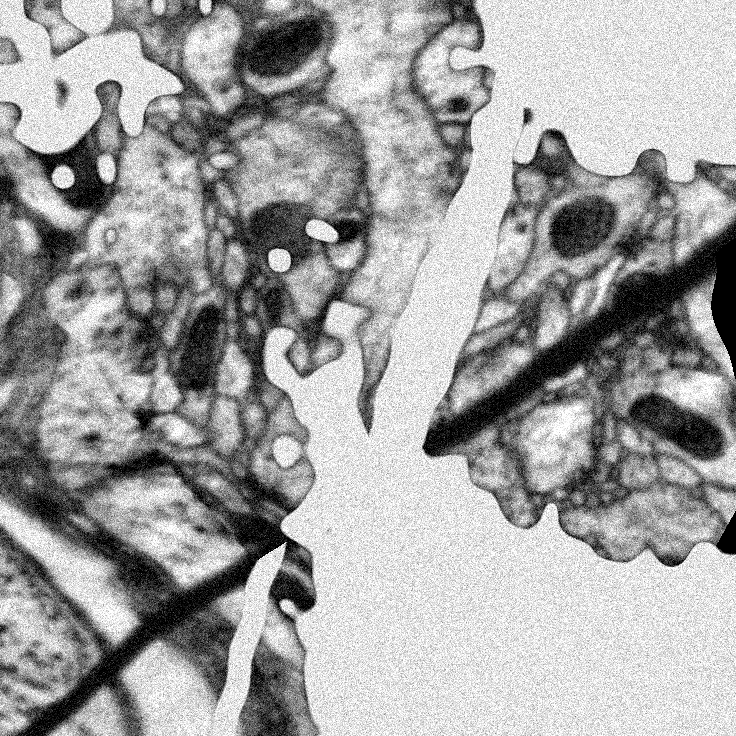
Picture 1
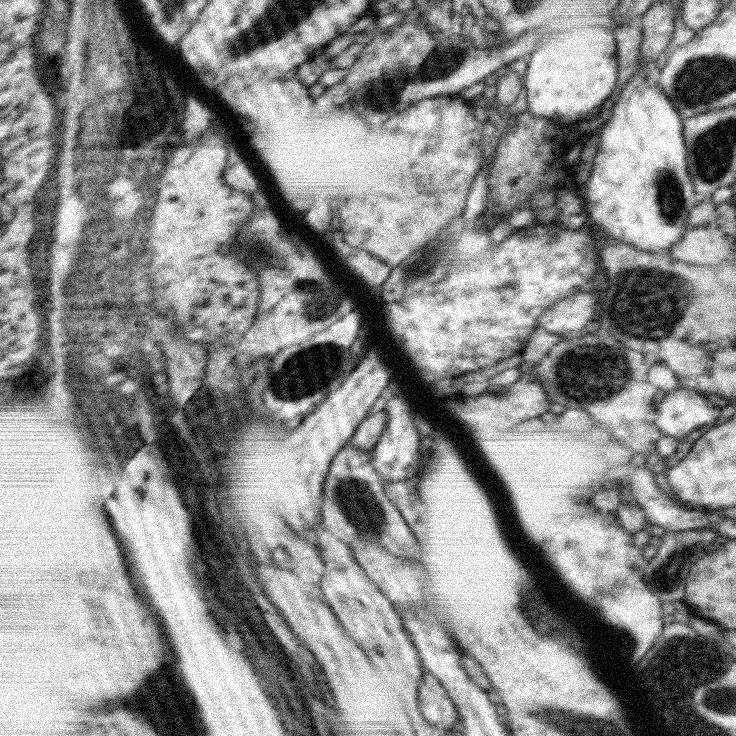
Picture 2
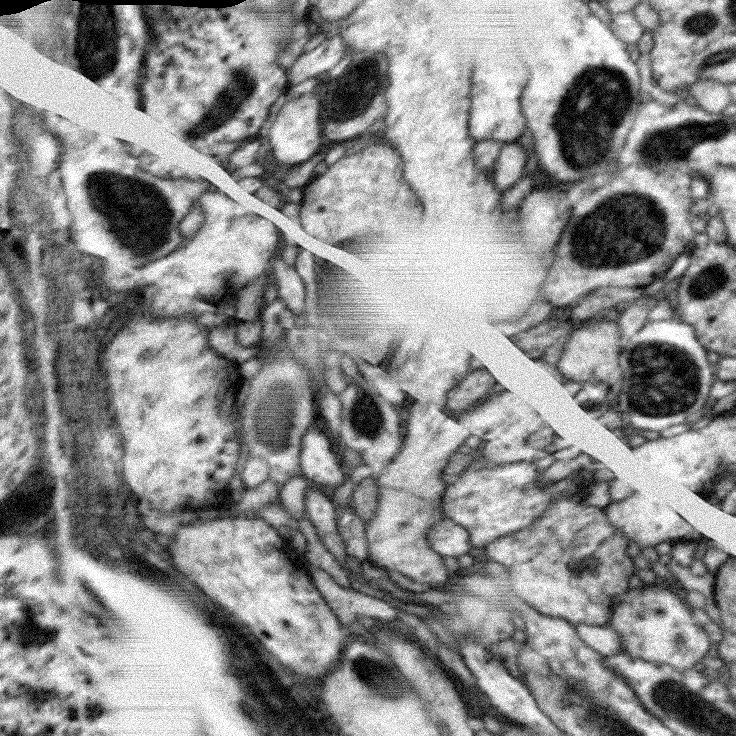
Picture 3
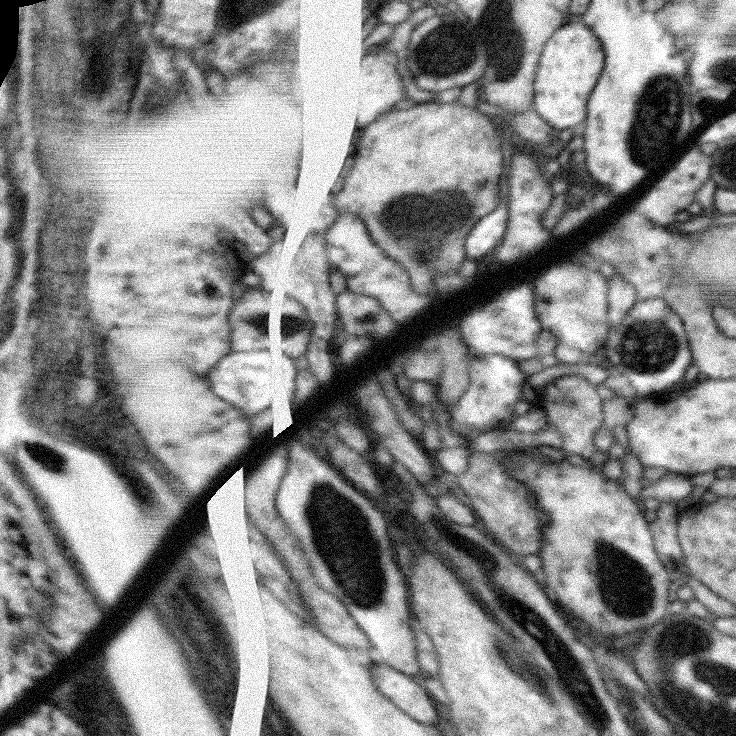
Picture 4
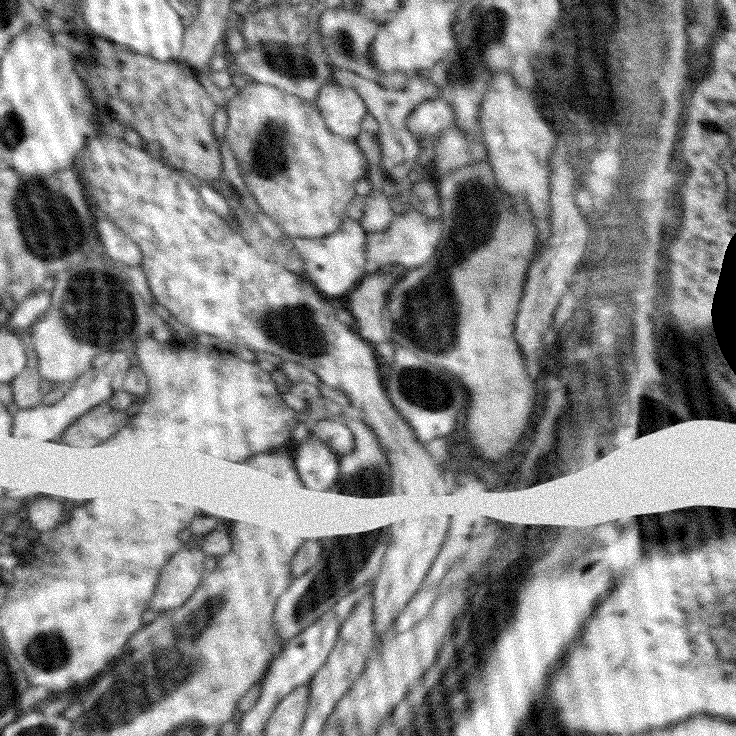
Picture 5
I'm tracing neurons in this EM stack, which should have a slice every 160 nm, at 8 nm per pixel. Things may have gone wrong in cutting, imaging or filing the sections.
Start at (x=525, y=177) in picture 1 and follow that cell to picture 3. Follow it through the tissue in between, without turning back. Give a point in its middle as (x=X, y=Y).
(x=545, y=215)

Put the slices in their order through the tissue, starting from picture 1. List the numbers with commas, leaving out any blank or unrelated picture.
1, 3, 4, 2, 5

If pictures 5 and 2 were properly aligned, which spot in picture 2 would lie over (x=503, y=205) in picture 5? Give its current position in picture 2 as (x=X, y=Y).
(x=227, y=226)

